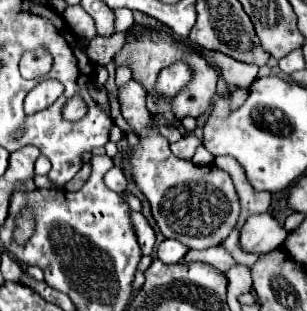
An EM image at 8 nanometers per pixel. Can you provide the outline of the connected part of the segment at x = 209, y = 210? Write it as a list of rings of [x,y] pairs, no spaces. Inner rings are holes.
[[[128,81],[128,85],[120,89],[118,99],[122,117],[138,135],[138,145],[130,151],[132,181],[150,201],[152,217],[160,233],[184,243],[188,249],[208,249],[222,243],[240,215],[240,203],[230,175],[216,165],[194,165],[170,151],[168,141],[158,131],[150,129],[152,117],[146,109],[146,91],[138,81]]]

